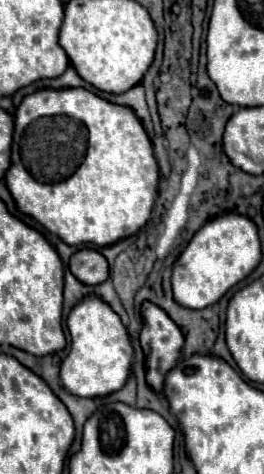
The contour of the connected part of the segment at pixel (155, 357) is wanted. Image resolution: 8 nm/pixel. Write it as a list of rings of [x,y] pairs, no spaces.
[[[142,303],[140,313],[144,323],[140,345],[146,359],[146,381],[152,389],[162,391],[164,375],[172,369],[172,365],[176,365],[184,335],[162,307],[154,303]]]

